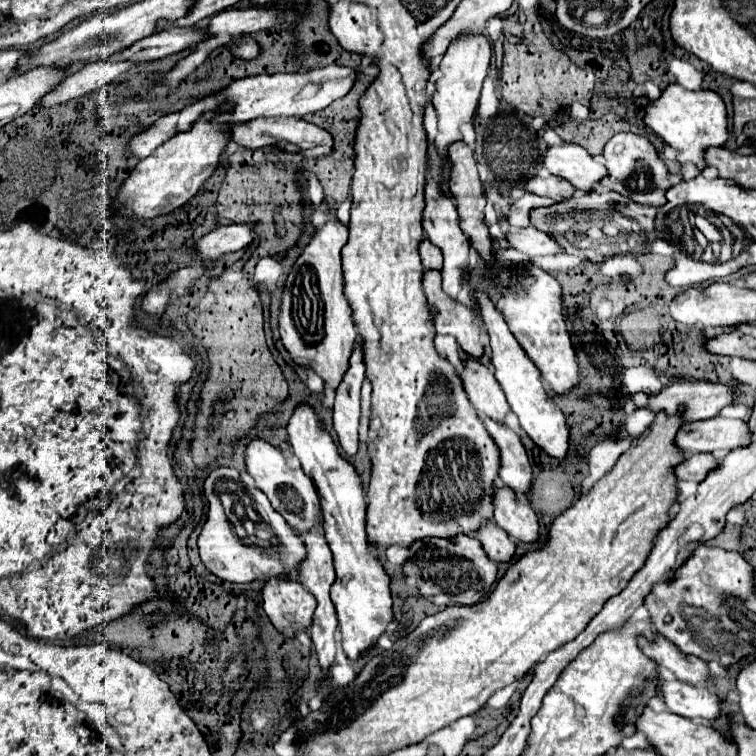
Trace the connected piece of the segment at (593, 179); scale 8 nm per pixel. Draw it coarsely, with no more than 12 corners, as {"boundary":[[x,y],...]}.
{"boundary":[[569,142],[551,146],[543,166],[583,192],[609,174]]}

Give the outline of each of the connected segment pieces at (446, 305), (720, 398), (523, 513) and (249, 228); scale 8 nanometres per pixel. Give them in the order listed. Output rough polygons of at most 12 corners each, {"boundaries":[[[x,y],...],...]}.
{"boundaries":[[[425,272],[423,288],[437,308],[437,334],[453,336],[479,360],[485,330],[477,314],[441,290],[439,272]],[[717,382],[673,384],[657,396],[633,396],[637,406],[709,420],[737,396],[735,386]],[[511,488],[495,494],[495,522],[525,544],[539,540],[527,498]],[[255,224],[221,226],[197,242],[219,258],[253,242]]]}

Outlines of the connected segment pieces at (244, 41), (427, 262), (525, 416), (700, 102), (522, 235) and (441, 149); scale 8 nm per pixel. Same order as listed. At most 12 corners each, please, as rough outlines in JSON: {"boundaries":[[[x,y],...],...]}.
{"boundaries":[[[241,36],[229,50],[239,60],[255,60],[261,46],[251,36]],[[427,238],[419,254],[425,270],[441,270],[443,254]],[[483,290],[491,362],[521,428],[551,458],[569,452],[563,412]],[[679,84],[645,108],[677,162],[707,168],[729,140],[725,104]],[[537,228],[509,232],[511,248],[525,254],[561,254],[561,246]],[[463,32],[441,60],[433,94],[437,152],[473,120],[491,42]]]}

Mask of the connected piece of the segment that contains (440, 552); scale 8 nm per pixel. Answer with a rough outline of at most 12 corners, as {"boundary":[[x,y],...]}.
{"boundary":[[433,538],[441,592],[473,606],[491,594],[497,564],[477,538]]}

